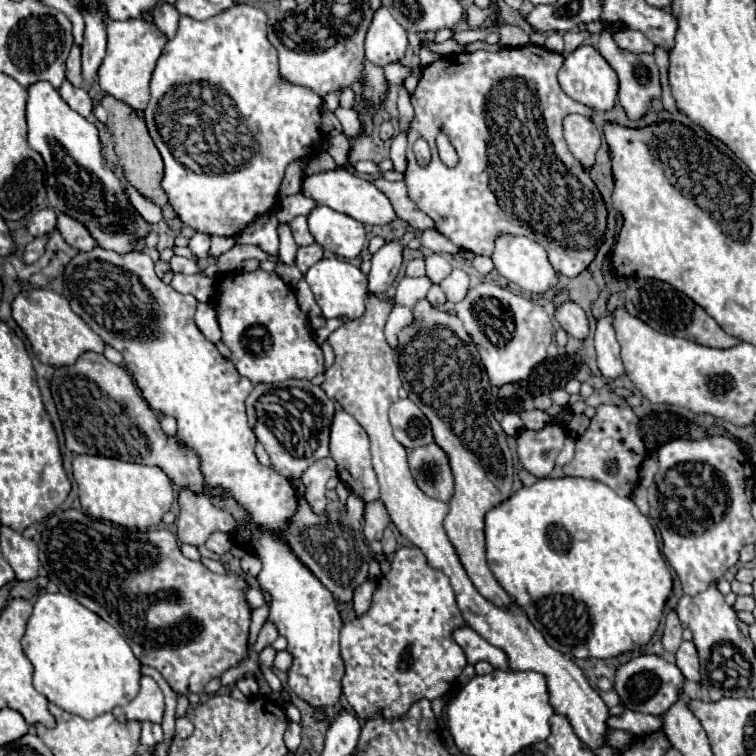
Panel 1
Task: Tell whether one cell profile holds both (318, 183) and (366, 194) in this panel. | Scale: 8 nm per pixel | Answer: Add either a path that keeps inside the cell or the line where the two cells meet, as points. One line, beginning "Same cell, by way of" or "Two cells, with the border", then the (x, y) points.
Same cell, by way of (341, 198)

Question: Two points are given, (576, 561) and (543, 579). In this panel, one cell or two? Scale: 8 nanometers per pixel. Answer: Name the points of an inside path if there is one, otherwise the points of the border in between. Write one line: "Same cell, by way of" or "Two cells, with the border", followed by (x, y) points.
Same cell, by way of (549, 582)

